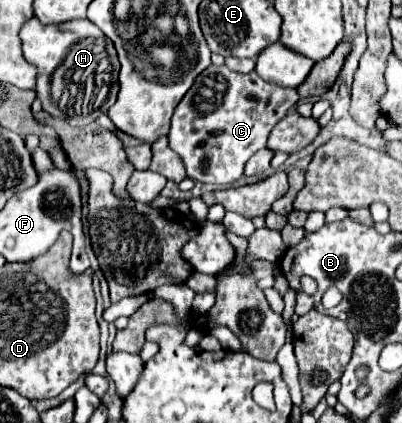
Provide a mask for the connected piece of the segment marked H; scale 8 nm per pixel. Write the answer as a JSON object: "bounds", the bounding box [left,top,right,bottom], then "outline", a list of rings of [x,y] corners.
{"bounds":[20,17,120,127],"outline":[[[36,17],[20,29],[24,59],[38,69],[36,93],[42,109],[68,119],[72,127],[96,121],[118,97],[120,63],[110,39],[88,19],[72,19],[58,25],[42,25]]]}

